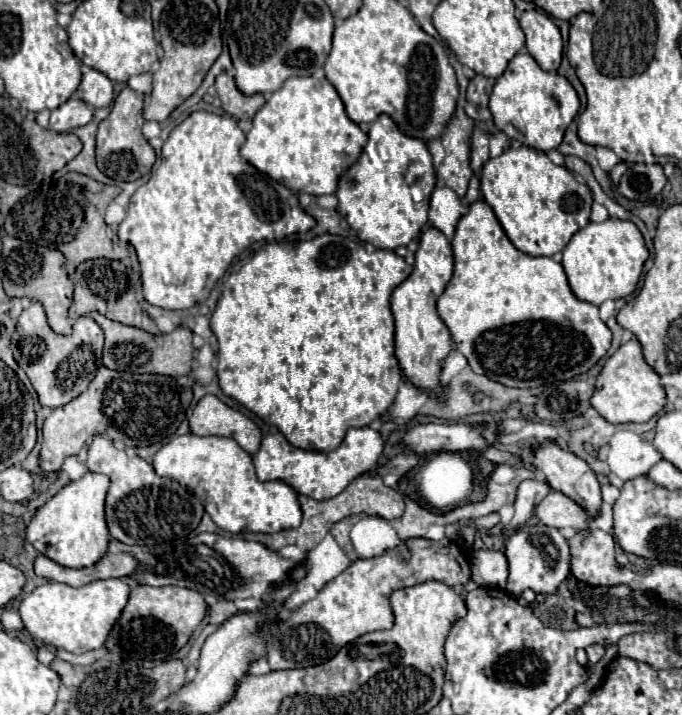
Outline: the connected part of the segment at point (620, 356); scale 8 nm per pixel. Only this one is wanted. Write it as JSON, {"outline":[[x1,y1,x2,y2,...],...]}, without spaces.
{"outline":[[632,338,622,344,604,364,602,372,596,378,596,386,600,390,594,392,590,404,612,424,620,422,648,422,654,414,658,414,666,406,666,392,660,384,660,374,654,372,644,360,642,344]]}

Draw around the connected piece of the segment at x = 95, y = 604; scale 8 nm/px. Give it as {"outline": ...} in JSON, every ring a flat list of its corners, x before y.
{"outline":[[120,578,110,580,94,580,86,586,72,588,60,582,48,582,32,590,20,602,20,616,26,630,56,648,64,648,72,654,84,654,94,648,102,648,116,620,120,618,126,602,128,602,130,586]]}

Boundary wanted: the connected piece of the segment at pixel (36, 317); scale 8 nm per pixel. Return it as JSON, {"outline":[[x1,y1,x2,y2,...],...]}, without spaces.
{"outline":[[32,302,18,318,16,332,20,334,18,348,22,352,20,366,28,374,32,386,38,392,38,400,42,406,58,408,80,396,92,378,96,376,98,364,102,362,102,346,104,346,104,334,102,328,88,316,80,316,74,324,74,332,70,336,56,334,48,322,46,312,40,302]]}

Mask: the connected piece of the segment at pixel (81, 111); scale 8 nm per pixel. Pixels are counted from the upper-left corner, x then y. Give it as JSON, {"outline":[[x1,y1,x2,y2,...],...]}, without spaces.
{"outline":[[70,98,62,106,52,110,48,128,54,132,68,132,68,130,86,126,92,120,92,112,94,110,86,102]]}

